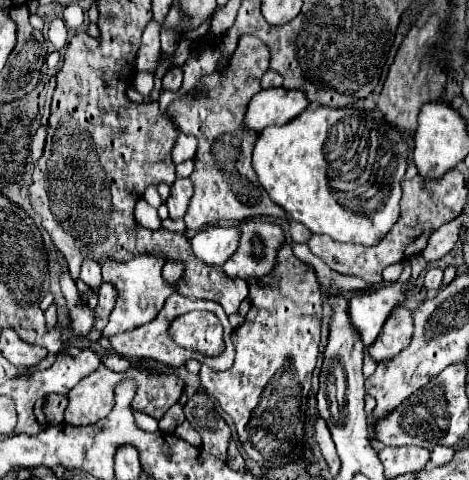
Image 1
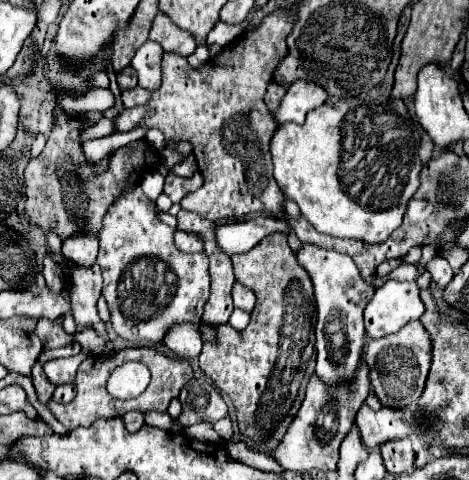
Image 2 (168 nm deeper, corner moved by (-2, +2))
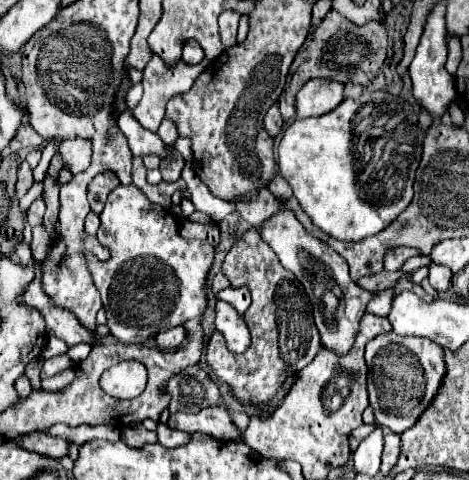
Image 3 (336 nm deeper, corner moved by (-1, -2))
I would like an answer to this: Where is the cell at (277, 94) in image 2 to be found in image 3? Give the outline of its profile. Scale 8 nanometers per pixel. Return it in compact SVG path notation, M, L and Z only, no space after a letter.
M273 104L271 108L269 108L269 112L265 114L265 130L267 130L267 134L271 136L271 138L275 138L277 134L279 134L279 130L283 128L283 120L281 120L281 114L279 114L279 106L277 104Z

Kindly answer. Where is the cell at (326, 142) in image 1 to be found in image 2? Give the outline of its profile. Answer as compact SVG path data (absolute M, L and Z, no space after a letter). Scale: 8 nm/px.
M296 80L280 100L280 108L272 114L282 126L276 128L270 140L270 154L274 164L274 178L284 196L298 204L302 216L322 234L356 238L368 244L380 244L402 224L406 204L418 190L418 172L422 168L418 158L420 124L410 116L404 100L372 100L346 102L330 98L328 94L306 80Z

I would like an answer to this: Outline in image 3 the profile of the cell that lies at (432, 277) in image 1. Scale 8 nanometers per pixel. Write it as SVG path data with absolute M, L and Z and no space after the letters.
M441 264L429 266L429 282L437 292L445 292L451 286L451 276L453 272L447 266L441 266Z

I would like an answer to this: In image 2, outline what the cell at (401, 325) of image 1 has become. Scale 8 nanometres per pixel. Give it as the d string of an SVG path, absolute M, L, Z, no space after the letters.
M410 320L400 332L380 340L370 340L366 348L366 364L370 368L370 384L384 406L412 408L426 384L430 370L430 334L420 320Z

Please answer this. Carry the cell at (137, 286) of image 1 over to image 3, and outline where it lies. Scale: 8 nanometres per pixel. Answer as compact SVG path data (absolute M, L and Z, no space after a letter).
M119 186L107 198L107 204L101 212L101 226L97 230L97 238L103 246L111 250L109 262L99 262L95 256L87 258L87 268L97 286L103 308L107 312L107 326L113 336L123 344L139 344L155 338L161 330L175 328L185 324L187 320L203 314L207 296L205 296L205 280L207 268L213 264L215 248L201 240L187 240L179 234L177 216L153 202L137 186Z

